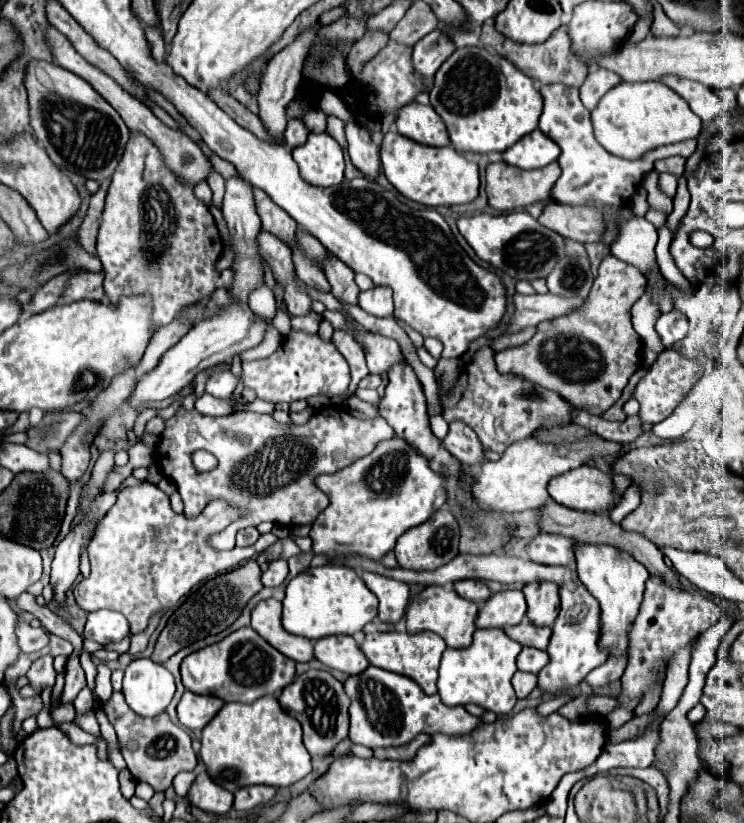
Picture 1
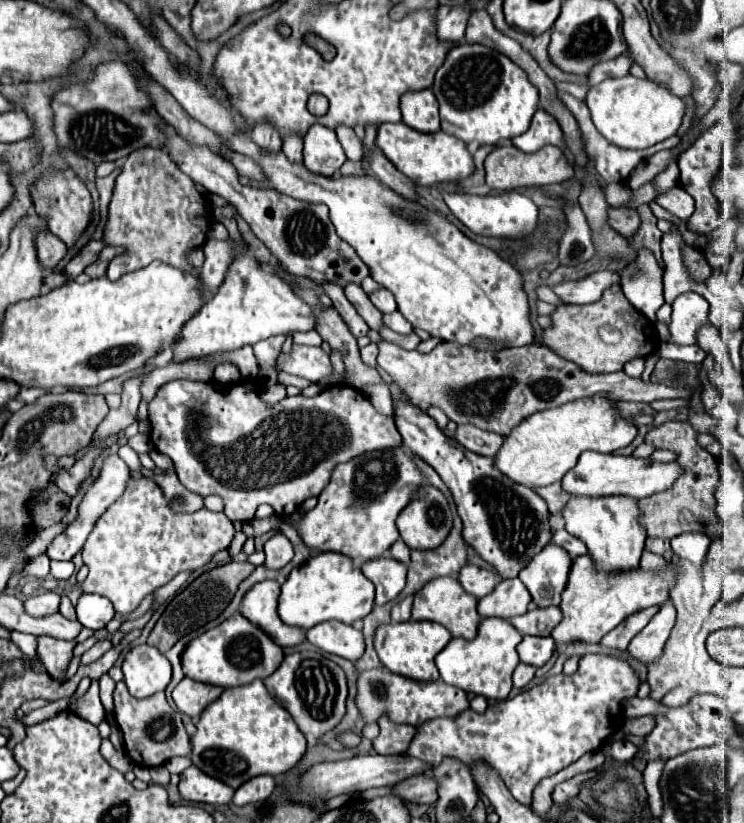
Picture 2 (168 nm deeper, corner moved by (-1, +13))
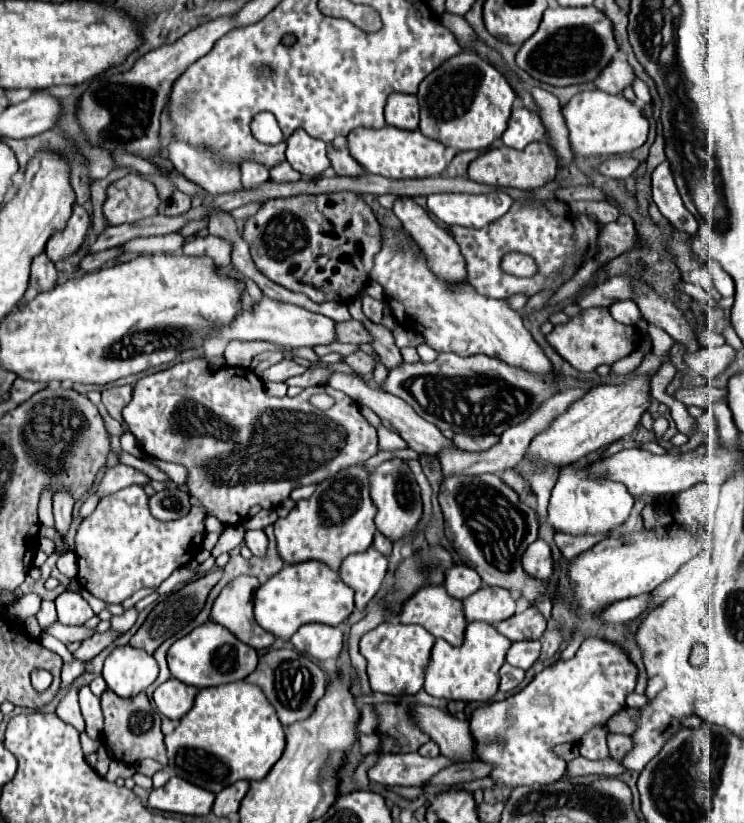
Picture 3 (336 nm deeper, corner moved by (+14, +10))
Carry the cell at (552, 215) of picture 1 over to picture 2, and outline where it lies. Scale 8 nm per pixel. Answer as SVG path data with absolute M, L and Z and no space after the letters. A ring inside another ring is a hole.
M609 207L607 213L609 213L609 217L607 217L609 227L615 229L619 235L629 237L629 235L633 235L637 231L637 227L639 227L639 215L635 213L635 209L631 211L627 207L619 207L619 209ZM631 217L633 217L633 223L631 223Z

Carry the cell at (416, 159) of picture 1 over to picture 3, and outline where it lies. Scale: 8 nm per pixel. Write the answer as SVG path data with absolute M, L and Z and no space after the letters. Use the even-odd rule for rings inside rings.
M384 126L380 130L370 128L356 128L348 136L348 150L350 156L364 166L366 172L378 174L384 178L428 178L438 176L446 168L444 150L446 146L438 140L426 138L420 130L400 130L394 126Z

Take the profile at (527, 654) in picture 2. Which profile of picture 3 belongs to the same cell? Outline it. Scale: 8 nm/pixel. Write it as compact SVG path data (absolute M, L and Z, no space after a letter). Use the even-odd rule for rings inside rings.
M538 640L512 642L512 646L506 652L506 662L516 668L528 670L538 660L538 656L540 656L540 642Z

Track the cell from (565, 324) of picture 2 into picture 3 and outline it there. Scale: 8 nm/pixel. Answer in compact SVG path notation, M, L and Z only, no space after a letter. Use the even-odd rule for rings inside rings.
M590 308L582 310L580 316L570 318L570 322L554 326L552 334L546 336L548 342L554 346L554 350L570 362L578 372L592 372L600 364L612 364L636 350L640 342L640 332L632 326L620 326L610 314L608 308Z

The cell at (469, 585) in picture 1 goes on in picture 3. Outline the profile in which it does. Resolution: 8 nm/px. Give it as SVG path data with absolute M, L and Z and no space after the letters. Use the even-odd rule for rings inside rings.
M452 566L448 570L446 582L444 582L444 588L448 590L448 594L454 596L454 598L458 598L458 600L468 598L480 586L482 586L482 580L476 574L476 570L472 570L470 566Z

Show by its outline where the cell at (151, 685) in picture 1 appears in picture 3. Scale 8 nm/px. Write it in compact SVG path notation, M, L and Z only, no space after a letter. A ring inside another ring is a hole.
M118 646L106 658L102 676L118 696L136 696L156 680L158 662L140 648Z

